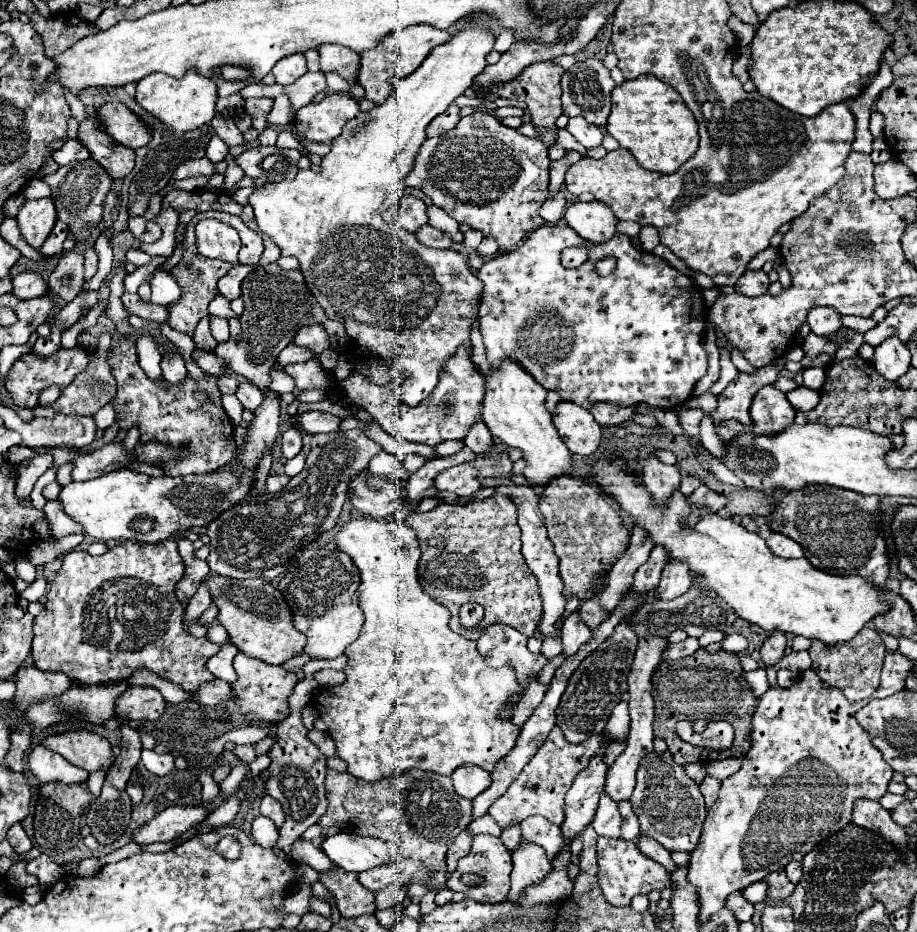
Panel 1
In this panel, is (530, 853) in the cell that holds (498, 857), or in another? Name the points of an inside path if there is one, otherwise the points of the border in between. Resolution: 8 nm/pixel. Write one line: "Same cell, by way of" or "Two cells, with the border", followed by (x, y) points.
Two cells, with the border (506, 901), (508, 892), (511, 888), (511, 873), (513, 870), (513, 860), (511, 851)

